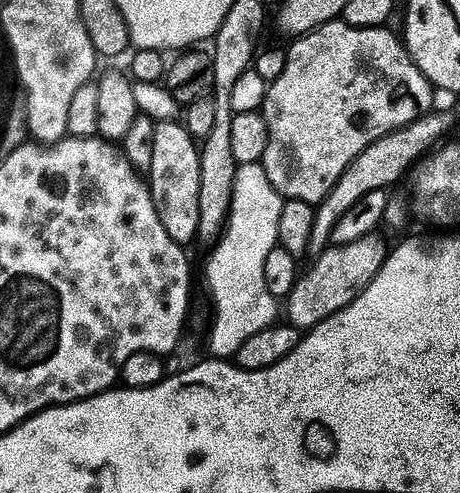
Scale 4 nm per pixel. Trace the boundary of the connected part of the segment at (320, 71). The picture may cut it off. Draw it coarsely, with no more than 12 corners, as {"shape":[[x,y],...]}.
{"shape":[[390,28],[301,35],[260,165],[317,207],[436,90]]}

